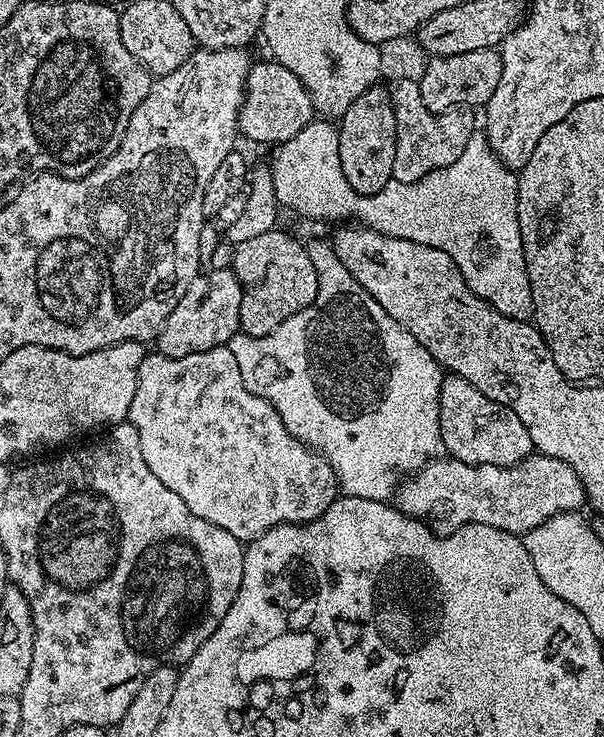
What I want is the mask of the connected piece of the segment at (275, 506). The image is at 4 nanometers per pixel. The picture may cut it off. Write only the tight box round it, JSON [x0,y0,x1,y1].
[126,347,338,542]

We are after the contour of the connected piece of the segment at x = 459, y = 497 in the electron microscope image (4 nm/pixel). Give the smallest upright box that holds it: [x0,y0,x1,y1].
[394,454,585,534]

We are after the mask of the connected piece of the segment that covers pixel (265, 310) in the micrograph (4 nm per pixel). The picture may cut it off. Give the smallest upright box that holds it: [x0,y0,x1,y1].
[231,230,318,336]

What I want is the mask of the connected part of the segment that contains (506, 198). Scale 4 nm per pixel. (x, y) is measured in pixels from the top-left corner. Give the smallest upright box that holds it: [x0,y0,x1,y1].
[270,118,534,321]

